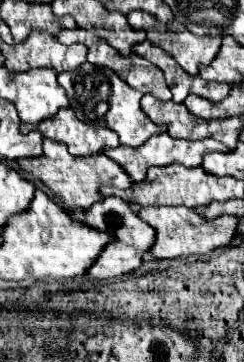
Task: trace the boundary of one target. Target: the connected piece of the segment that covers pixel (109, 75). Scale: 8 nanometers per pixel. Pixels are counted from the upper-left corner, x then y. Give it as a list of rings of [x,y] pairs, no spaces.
[[[85,62],[79,70],[59,72],[59,84],[65,88],[71,100],[71,108],[75,110],[79,120],[117,132],[123,146],[141,146],[143,142],[147,142],[147,138],[151,138],[151,134],[163,132],[163,128],[153,124],[141,110],[141,94],[137,90],[131,90],[131,86],[109,68],[99,68]]]

